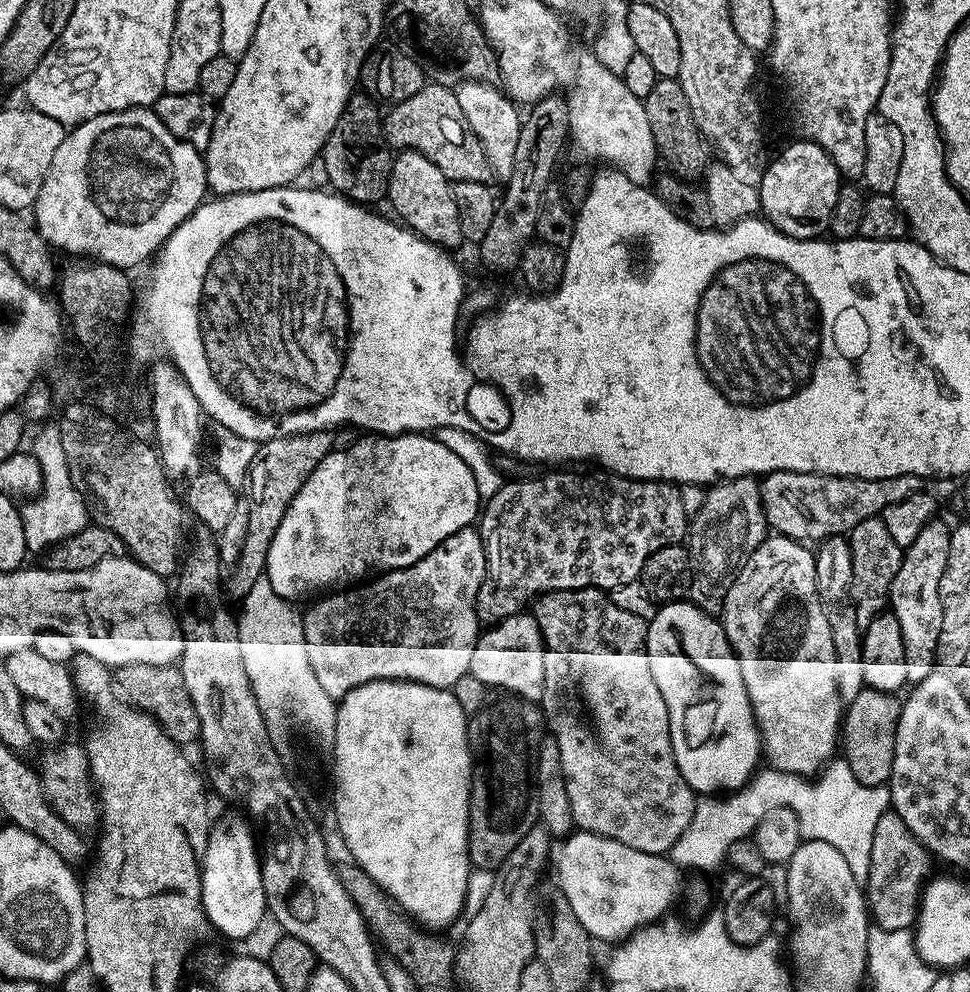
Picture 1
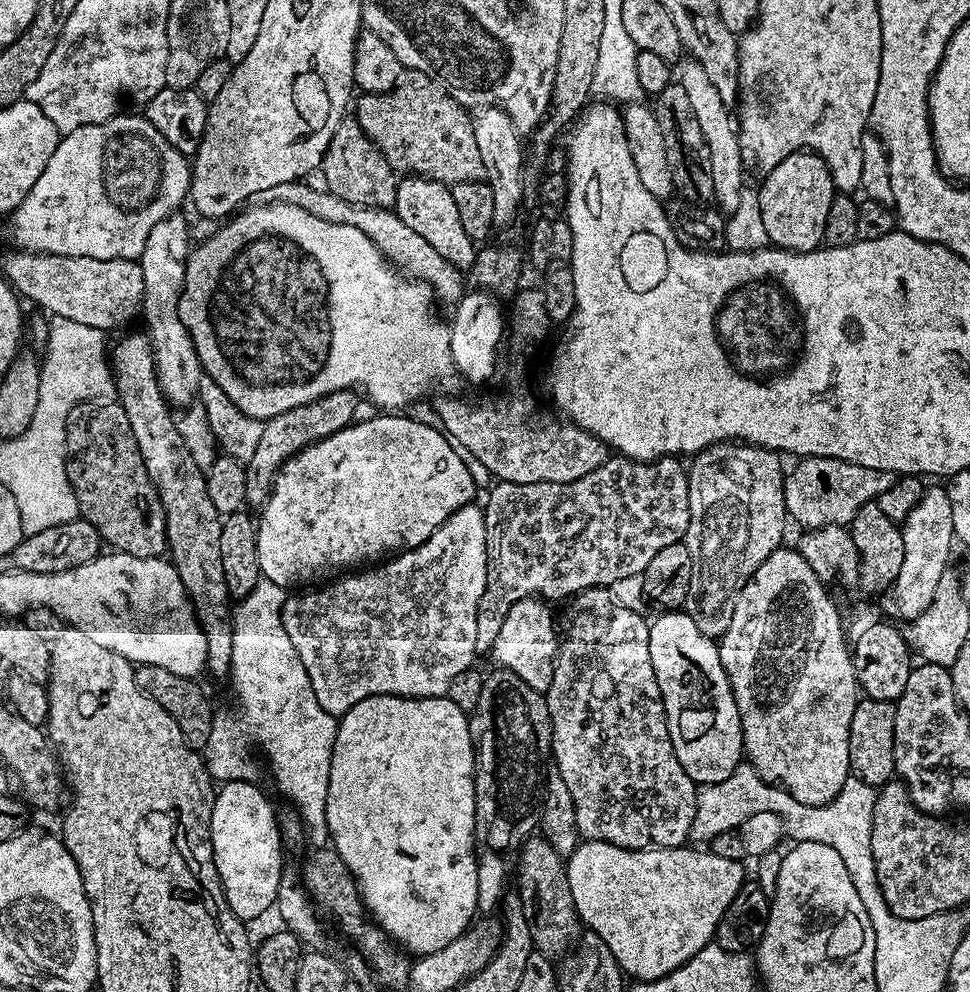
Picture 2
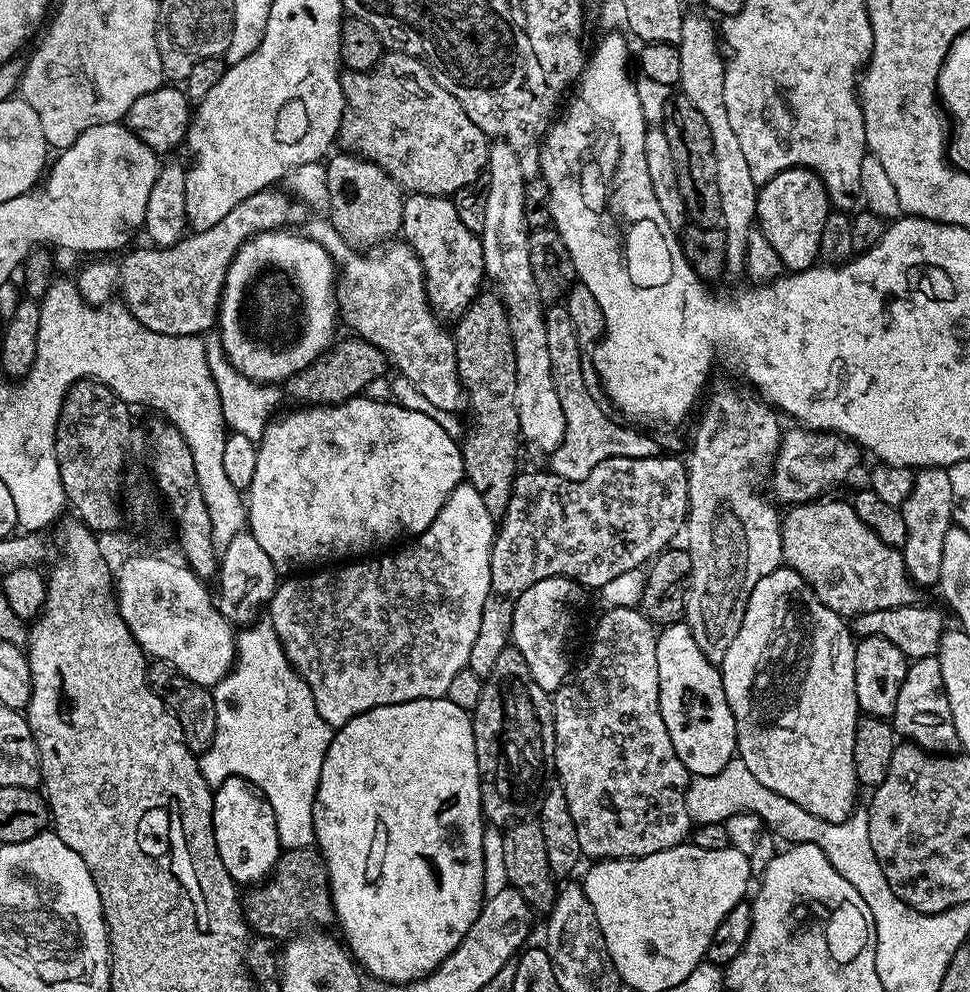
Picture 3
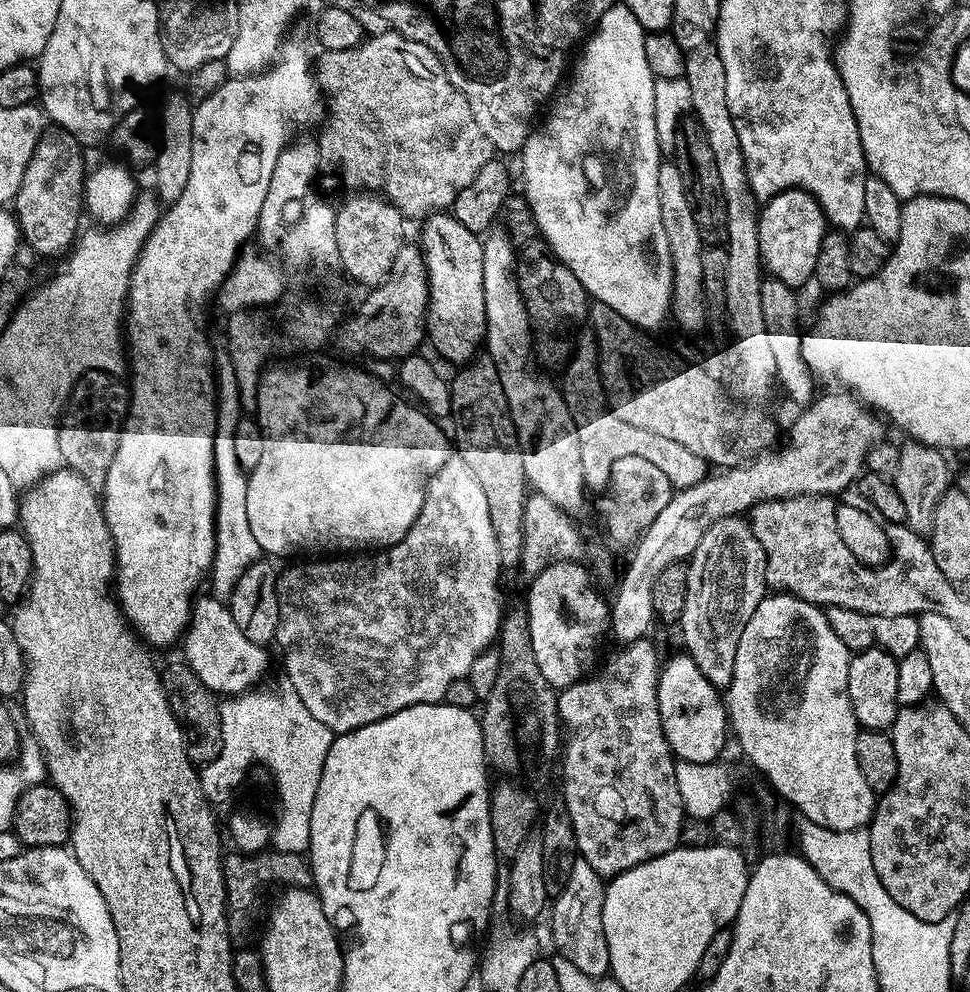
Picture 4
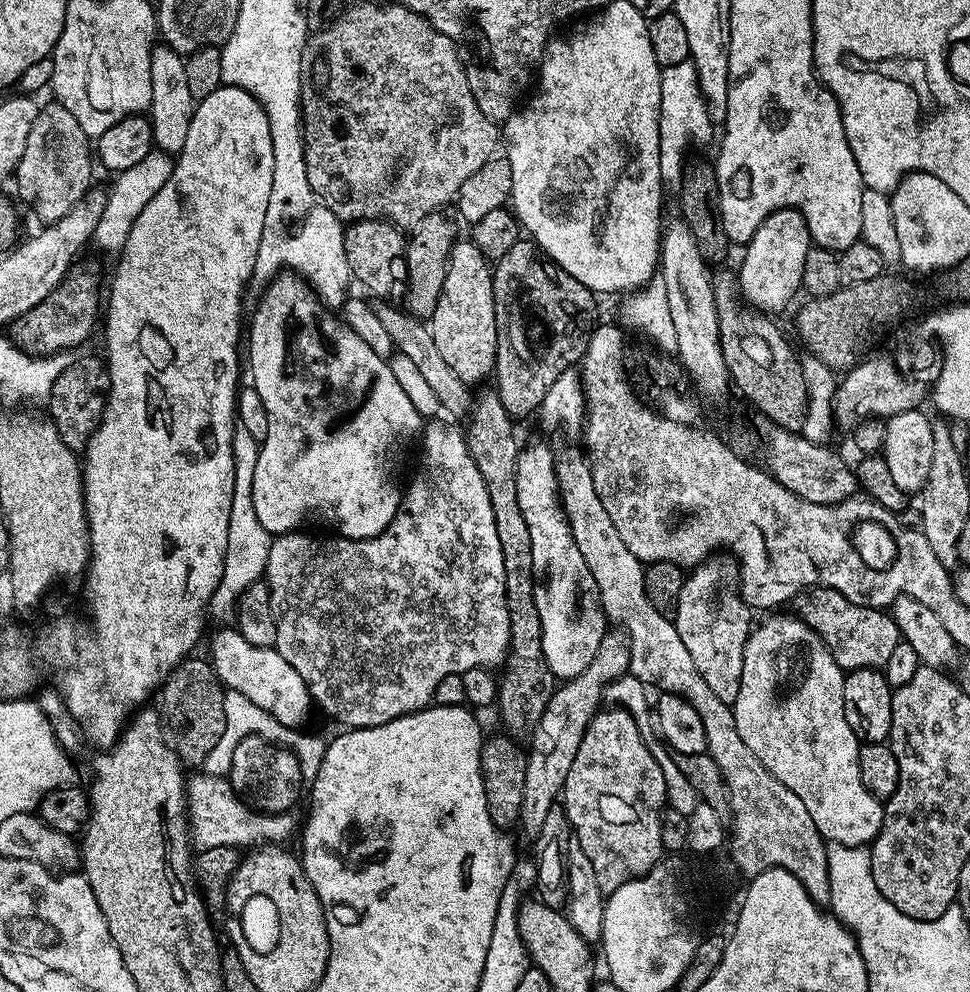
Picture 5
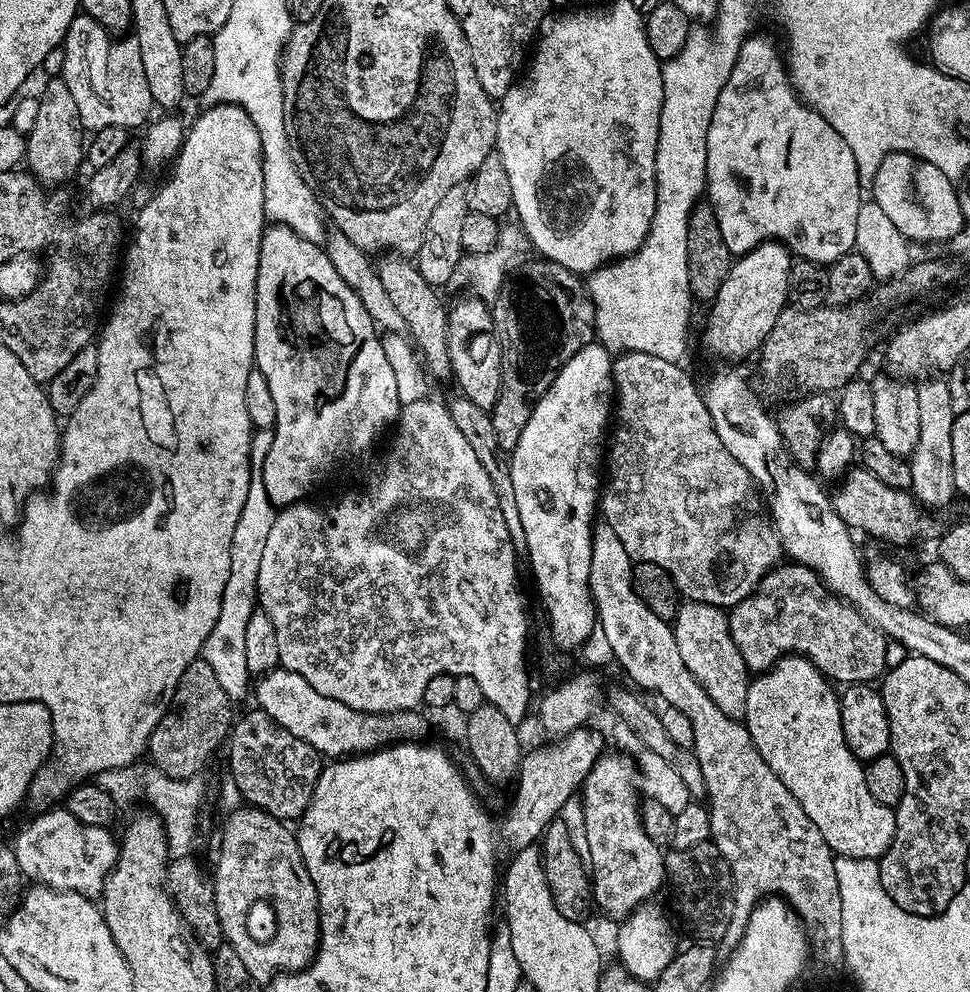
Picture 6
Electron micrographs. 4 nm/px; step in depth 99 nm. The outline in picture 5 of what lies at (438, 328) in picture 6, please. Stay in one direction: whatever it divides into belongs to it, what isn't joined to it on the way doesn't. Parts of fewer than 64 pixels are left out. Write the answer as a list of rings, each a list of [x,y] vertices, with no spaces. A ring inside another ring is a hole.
[[[357,220],[344,230],[346,262],[350,262],[352,279],[369,288],[376,298],[391,298],[405,291],[408,267],[404,264],[406,236],[401,229],[387,220]]]

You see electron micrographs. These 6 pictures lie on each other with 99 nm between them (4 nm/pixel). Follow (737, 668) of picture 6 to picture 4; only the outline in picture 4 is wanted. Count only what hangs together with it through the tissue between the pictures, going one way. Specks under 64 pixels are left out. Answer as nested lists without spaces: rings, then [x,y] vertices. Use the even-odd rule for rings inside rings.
[[[727,516],[706,534],[702,534],[702,542],[698,542],[698,550],[687,561],[688,581],[686,582],[686,610],[682,610],[679,631],[684,631],[684,644],[687,655],[706,674],[706,678],[718,690],[727,690],[734,678],[734,658],[738,655],[738,638],[742,638],[742,630],[746,630],[746,622],[750,622],[750,614],[758,610],[758,602],[766,595],[766,553],[762,550],[762,542],[752,533],[752,525],[740,516]]]

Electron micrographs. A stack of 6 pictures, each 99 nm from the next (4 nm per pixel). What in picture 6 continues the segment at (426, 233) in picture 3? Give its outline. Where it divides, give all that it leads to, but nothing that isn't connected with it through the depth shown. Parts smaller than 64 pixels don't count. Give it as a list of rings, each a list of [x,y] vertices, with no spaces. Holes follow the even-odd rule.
[[[475,294],[448,308],[448,353],[452,375],[456,380],[459,395],[466,397],[474,406],[487,410],[498,402],[498,390],[502,382],[502,350],[500,333],[492,320],[492,309]]]

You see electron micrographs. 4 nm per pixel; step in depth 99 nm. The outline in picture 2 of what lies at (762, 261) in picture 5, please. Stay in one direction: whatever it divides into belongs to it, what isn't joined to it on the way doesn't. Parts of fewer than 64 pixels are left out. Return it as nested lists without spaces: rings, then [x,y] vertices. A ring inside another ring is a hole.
[[[812,150],[790,154],[759,183],[762,221],[775,247],[785,252],[815,252],[824,244],[826,214],[830,214],[830,202],[838,193],[828,164],[821,156]]]

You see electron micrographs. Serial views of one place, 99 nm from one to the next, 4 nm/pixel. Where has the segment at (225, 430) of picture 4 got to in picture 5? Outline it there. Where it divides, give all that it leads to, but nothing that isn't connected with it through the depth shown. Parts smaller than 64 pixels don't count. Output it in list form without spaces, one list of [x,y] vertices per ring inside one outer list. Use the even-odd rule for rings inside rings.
[[[242,430],[236,431],[232,439],[232,453],[236,459],[236,473],[234,474],[234,498],[230,502],[230,526],[226,534],[226,550],[224,551],[224,565],[222,578],[212,595],[210,616],[220,622],[228,622],[235,617],[236,607],[246,589],[264,576],[264,571],[270,558],[270,546],[273,542],[272,533],[265,530],[262,522],[258,522],[258,514],[254,514],[254,466],[258,462],[260,444],[250,438]]]

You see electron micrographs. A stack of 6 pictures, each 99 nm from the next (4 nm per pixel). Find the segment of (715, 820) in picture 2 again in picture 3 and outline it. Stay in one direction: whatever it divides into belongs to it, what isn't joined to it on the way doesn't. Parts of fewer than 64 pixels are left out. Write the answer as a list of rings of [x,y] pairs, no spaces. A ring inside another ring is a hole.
[[[733,758],[725,768],[718,770],[718,774],[695,777],[689,783],[687,792],[684,793],[684,801],[693,825],[724,823],[725,820],[730,818],[730,814],[753,812],[760,816],[765,825],[781,841],[783,841],[782,839],[788,840],[784,842],[789,845],[818,845],[826,854],[826,858],[830,858],[830,866],[834,866],[834,870],[838,870],[838,874],[842,874],[842,878],[846,878],[846,882],[850,882],[850,886],[854,886],[854,890],[858,890],[858,894],[862,894],[866,906],[870,906],[874,926],[880,924],[880,933],[876,935],[876,947],[880,950],[880,960],[884,960],[884,964],[888,964],[888,960],[892,960],[892,964],[943,964],[946,967],[950,962],[951,952],[936,956],[936,944],[932,944],[932,920],[921,920],[921,926],[916,927],[911,922],[914,915],[902,911],[901,905],[903,902],[896,897],[894,890],[890,890],[890,882],[886,882],[886,874],[882,874],[882,866],[878,866],[878,858],[874,858],[874,846],[870,846],[867,807],[857,807],[852,815],[846,817],[842,822],[826,822],[814,814],[802,810],[802,806],[790,802],[790,798],[786,798],[782,794],[774,794],[774,790],[766,790],[766,786],[762,786],[762,782],[758,782],[758,778],[754,778],[754,774],[750,774],[746,762],[742,762],[738,758]]]

